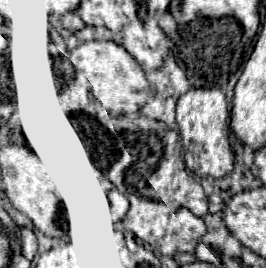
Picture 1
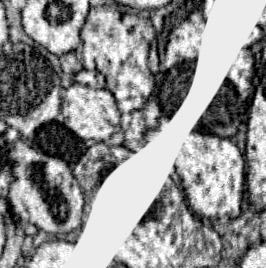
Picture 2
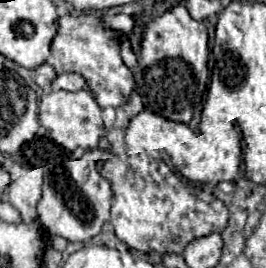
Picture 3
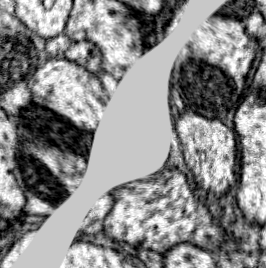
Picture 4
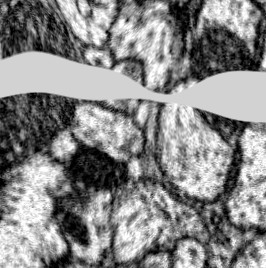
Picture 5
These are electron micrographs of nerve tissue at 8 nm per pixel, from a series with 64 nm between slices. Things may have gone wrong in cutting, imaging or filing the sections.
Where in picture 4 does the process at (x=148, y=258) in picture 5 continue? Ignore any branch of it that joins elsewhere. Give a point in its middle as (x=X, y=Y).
(x=152, y=258)

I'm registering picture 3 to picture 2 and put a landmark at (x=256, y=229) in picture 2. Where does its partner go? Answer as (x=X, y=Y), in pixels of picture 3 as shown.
(x=264, y=196)

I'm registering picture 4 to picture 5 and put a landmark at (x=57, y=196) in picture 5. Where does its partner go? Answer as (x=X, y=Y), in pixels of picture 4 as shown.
(x=20, y=153)

